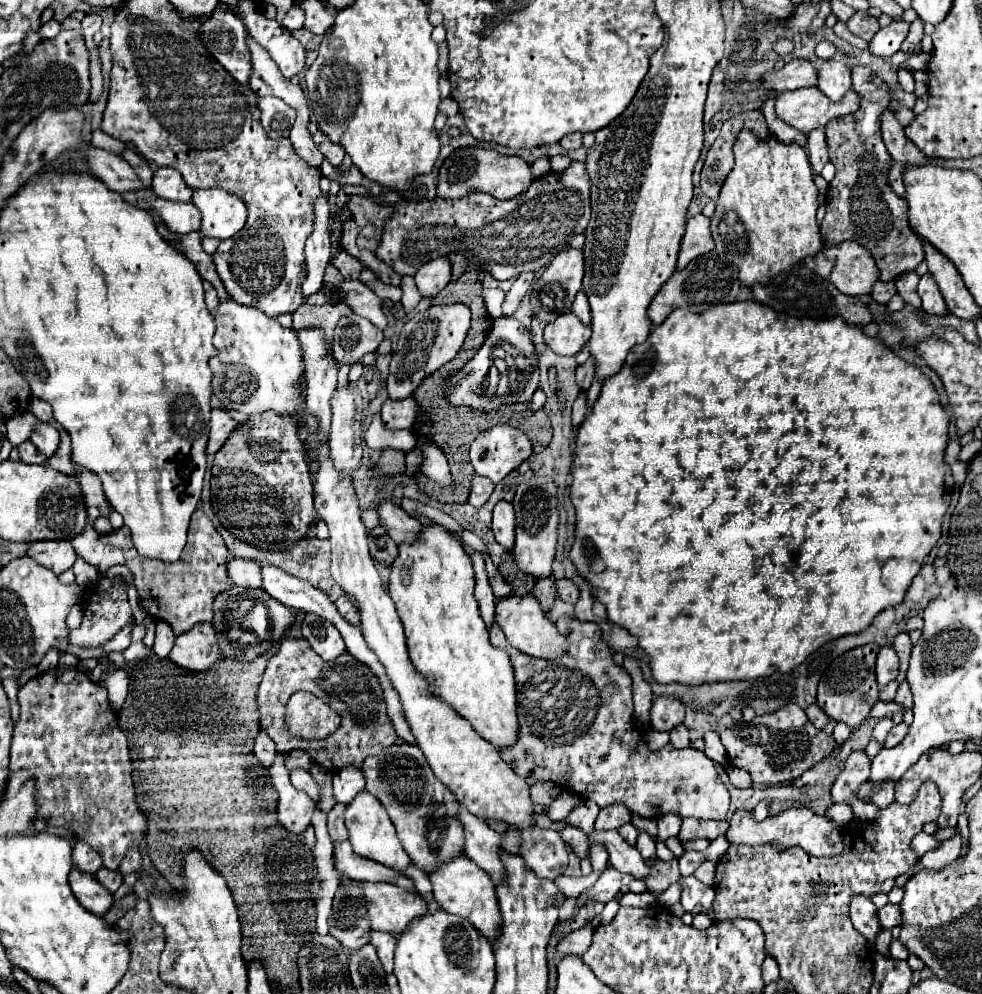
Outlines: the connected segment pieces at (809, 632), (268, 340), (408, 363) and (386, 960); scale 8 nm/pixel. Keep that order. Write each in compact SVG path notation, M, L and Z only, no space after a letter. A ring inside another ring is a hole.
M756 300L746 302L730 302L724 306L716 306L712 310L706 310L702 314L694 314L688 310L674 310L656 330L650 332L646 342L636 344L620 368L618 374L610 376L598 400L594 402L592 410L586 414L582 424L576 430L576 442L574 442L574 462L572 462L572 486L570 486L570 502L576 510L576 530L574 530L574 544L570 548L570 560L576 566L578 574L594 588L596 600L606 606L608 620L614 624L626 628L636 640L638 646L646 652L650 658L650 670L656 682L660 684L686 684L686 686L700 686L700 684L714 684L714 682L734 682L734 680L752 680L762 676L772 676L778 672L790 672L798 664L802 664L816 648L820 648L826 642L832 642L846 634L856 634L868 628L874 620L874 616L886 608L892 608L904 600L904 594L912 582L912 578L918 574L922 560L930 554L936 540L940 538L940 524L942 516L950 504L948 492L952 490L953 478L948 464L944 464L944 450L948 444L948 414L942 410L942 404L938 402L938 394L930 380L918 370L918 366L904 362L900 356L896 356L888 346L878 342L876 338L868 338L860 326L844 324L840 318L834 320L808 320L808 318L794 318L788 314L776 314L776 310L768 310L768 306L760 306ZM596 562L604 564L604 570L596 568ZM800 562L804 562L802 568L806 570L806 580L800 580L796 576L796 570L800 568Z
M232 296L228 298L228 300L224 300L224 302L220 302L218 304L218 308L216 308L216 314L214 314L214 322L216 322L216 334L214 334L214 346L218 348L218 354L214 356L214 358L210 358L210 370L212 370L212 392L214 392L214 396L222 402L222 408L224 410L238 410L238 412L244 412L244 414L258 414L258 412L266 412L266 410L274 410L274 412L278 412L278 414L282 414L282 416L298 416L298 432L300 432L300 438L304 440L304 436L302 436L302 430L304 432L312 432L312 430L316 430L316 420L314 418L306 418L304 416L304 398L306 398L306 394L302 392L302 386L304 386L304 362L302 362L302 348L300 348L300 342L298 342L298 338L296 338L296 334L290 330L290 328L284 328L284 326L280 326L274 318L268 318L262 310L258 310L256 306L244 306L244 304L238 304Z
M462 302L448 306L432 306L426 312L418 312L414 318L410 318L400 332L398 346L390 362L390 374L386 380L388 396L394 400L412 396L426 376L442 368L458 354L468 328L470 328L470 310Z
M370 932L370 944L376 948L384 970L390 974L392 972L392 958L394 958L396 936L388 934L388 932Z

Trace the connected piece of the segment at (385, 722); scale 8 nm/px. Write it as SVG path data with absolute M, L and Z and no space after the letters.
M286 636L280 642L278 652L268 660L268 666L264 670L262 682L258 686L256 702L260 712L260 728L276 742L276 750L284 756L290 754L294 748L304 748L304 740L296 740L286 732L286 726L282 722L282 708L286 700L297 691L310 691L316 694L322 702L326 702L332 710L336 710L342 718L340 728L330 734L324 740L318 740L310 744L308 754L312 762L320 764L326 770L340 770L344 766L362 766L364 758L372 754L380 754L386 746L392 746L398 738L392 720L386 714L384 706L384 694L378 678L364 666L364 662L356 662L348 652L344 652L340 658L332 662L324 662L312 646L308 646L306 638L292 638Z

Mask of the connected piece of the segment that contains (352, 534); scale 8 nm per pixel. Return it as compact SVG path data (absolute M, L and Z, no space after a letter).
M320 446L320 472L314 480L314 506L318 516L328 524L330 530L330 544L332 544L332 578L344 588L344 592L356 600L358 608L360 608L360 630L364 634L364 640L368 644L368 648L376 654L376 658L380 660L380 664L384 666L394 690L398 692L398 698L402 702L402 710L404 710L404 718L416 738L418 748L424 752L434 776L456 796L456 800L466 806L472 814L476 814L478 818L484 820L506 820L508 824L516 824L522 830L522 850L520 856L526 860L526 866L530 870L536 872L538 878L550 878L554 880L556 876L560 876L566 866L568 866L568 848L564 844L564 840L560 838L560 834L556 830L540 830L540 828L532 828L530 816L532 816L532 800L530 800L530 792L528 792L528 784L500 758L500 752L482 736L478 736L474 732L474 728L468 724L468 720L464 720L460 714L456 714L456 710L448 708L446 702L438 696L434 696L430 692L428 680L422 678L422 674L412 666L412 660L408 656L408 646L406 646L406 636L404 636L404 628L402 622L396 614L394 602L388 594L388 590L382 586L382 580L378 576L378 570L370 558L368 552L368 538L366 538L366 528L360 520L360 508L356 502L356 490L354 484L350 480L342 480L334 466L332 466L332 458L326 450L326 446Z

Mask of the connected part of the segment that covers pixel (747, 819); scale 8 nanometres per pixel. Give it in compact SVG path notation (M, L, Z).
M804 806L788 808L786 812L780 812L778 816L768 816L764 822L756 822L752 814L746 810L736 810L736 814L730 820L730 830L726 838L730 844L748 844L748 846L758 846L758 844L768 844L768 842L776 842L780 848L800 846L812 856L828 856L828 858L840 854L842 844L844 844L842 828L836 822L828 820L826 816L814 814L812 810Z

